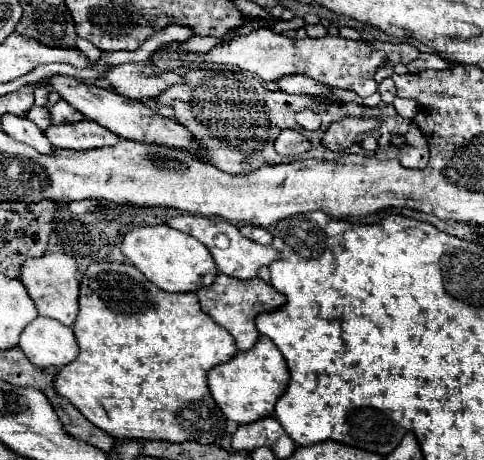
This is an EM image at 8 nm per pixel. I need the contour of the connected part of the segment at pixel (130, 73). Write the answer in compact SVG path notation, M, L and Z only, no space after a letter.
M144 63L116 65L116 71L112 71L112 75L106 75L106 79L116 87L118 93L134 99L156 95L160 97L168 87L184 81L184 75L178 75L174 71L168 75L156 75L156 79L144 79L144 75L140 75L140 67L144 67Z

